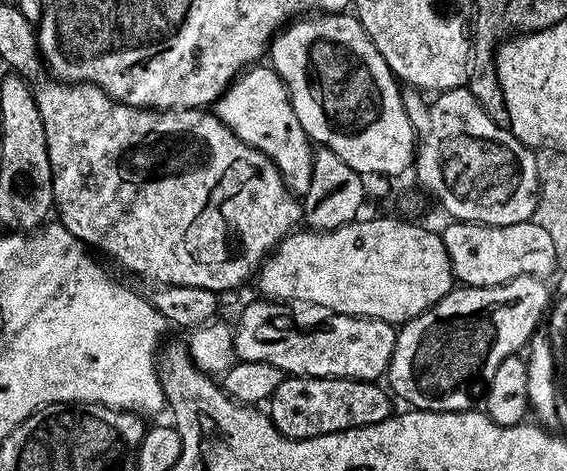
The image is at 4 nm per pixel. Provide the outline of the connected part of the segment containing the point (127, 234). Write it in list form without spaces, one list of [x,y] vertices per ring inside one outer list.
[[[49,78],[36,84],[34,97],[44,118],[44,134],[48,138],[48,158],[52,162],[52,186],[57,219],[83,245],[111,256],[122,268],[154,280],[155,285],[200,286],[219,294],[238,288],[253,277],[262,267],[262,261],[274,251],[285,236],[299,227],[304,208],[299,197],[290,191],[278,167],[258,148],[248,146],[213,111],[206,108],[133,108],[112,99],[103,88],[94,84],[71,84],[57,78]]]

